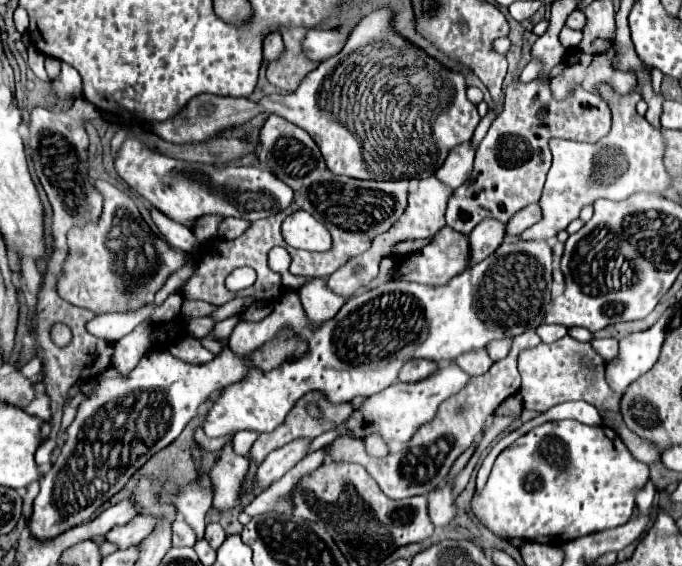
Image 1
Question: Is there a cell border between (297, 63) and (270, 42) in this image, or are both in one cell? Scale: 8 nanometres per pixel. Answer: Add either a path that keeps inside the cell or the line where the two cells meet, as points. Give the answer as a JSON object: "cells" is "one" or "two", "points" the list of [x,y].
{"cells":"two","points":[[269,64],[271,62],[277,61],[284,54],[285,45],[284,40],[282,39],[282,33]]}

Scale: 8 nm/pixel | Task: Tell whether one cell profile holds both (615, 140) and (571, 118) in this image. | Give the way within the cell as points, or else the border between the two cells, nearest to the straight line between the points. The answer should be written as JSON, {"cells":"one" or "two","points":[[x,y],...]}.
{"cells":"two","points":[[550,169],[552,166],[552,152],[549,148],[549,142],[553,138],[595,143],[610,132],[612,112],[607,100]]}

